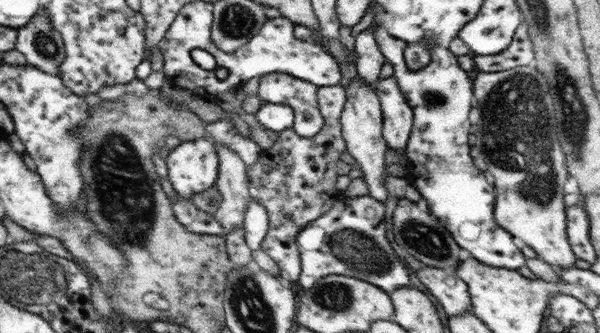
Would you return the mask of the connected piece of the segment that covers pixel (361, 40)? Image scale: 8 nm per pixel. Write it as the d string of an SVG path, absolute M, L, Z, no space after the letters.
M371 24L355 37L354 51L358 56L357 73L369 85L373 86L382 71L386 59L379 49L373 31L375 25Z

